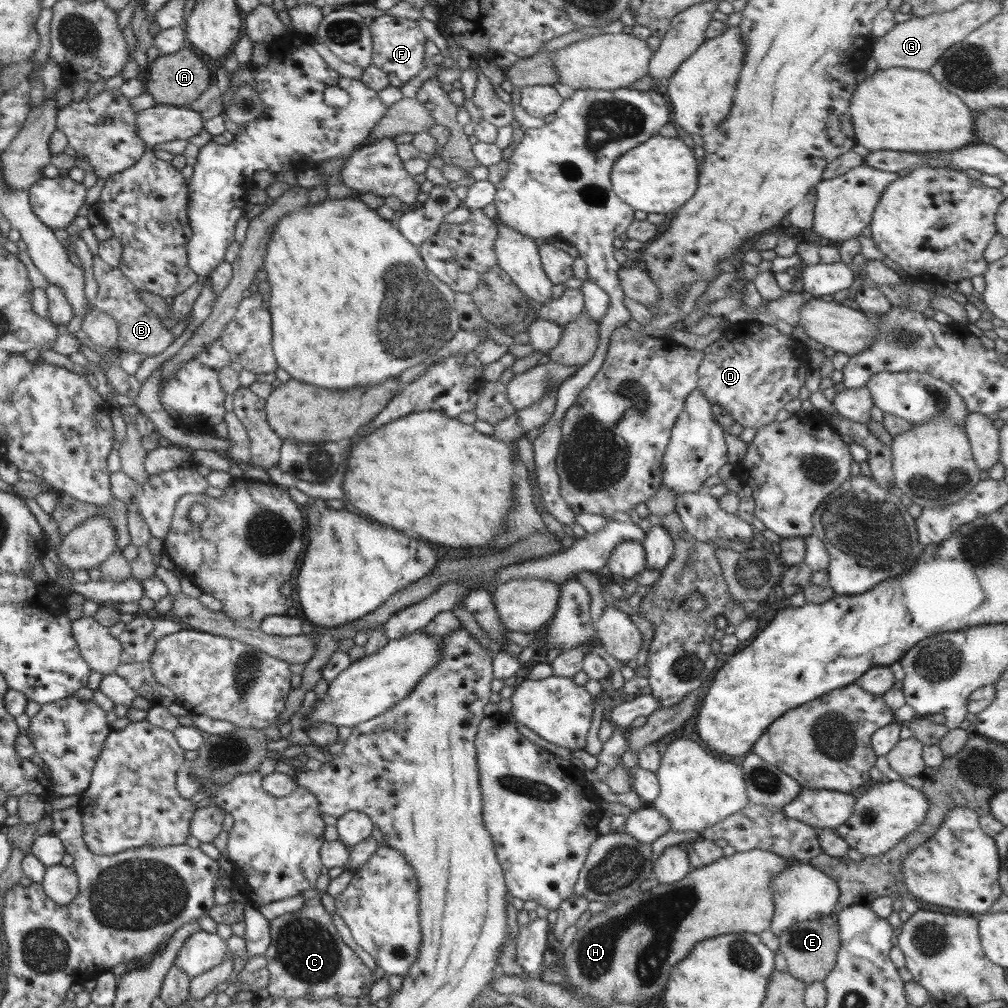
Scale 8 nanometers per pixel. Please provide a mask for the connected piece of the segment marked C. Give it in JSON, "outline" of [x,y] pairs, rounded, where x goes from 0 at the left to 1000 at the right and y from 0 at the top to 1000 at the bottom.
{"outline":[[[312,889],[304,893],[303,899],[293,905],[286,905],[272,911],[267,917],[269,935],[261,950],[265,955],[267,965],[266,984],[275,990],[305,990],[310,993],[317,993],[323,990],[335,990],[344,988],[356,990],[359,986],[365,986],[369,977],[378,971],[382,965],[375,960],[373,965],[365,961],[336,929],[327,907],[319,899],[317,890]]]}

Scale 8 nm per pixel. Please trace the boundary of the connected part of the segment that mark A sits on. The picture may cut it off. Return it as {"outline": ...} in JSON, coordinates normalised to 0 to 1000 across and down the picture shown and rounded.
{"outline":[[[186,46],[178,52],[169,55],[158,55],[148,62],[142,76],[143,83],[155,103],[186,105],[194,99],[209,80],[208,69],[200,58]]]}

